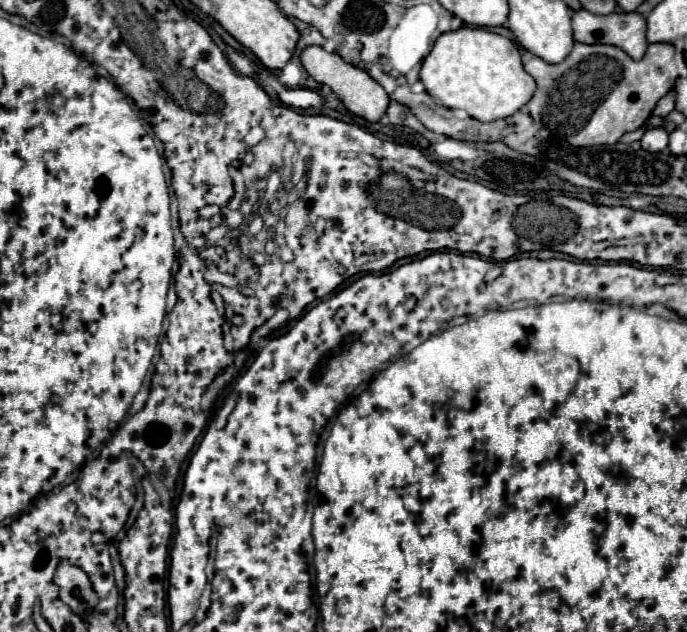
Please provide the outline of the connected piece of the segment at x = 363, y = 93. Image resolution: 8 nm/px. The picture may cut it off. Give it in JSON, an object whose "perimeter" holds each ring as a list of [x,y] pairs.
{"perimeter":[[[306,47],[302,51],[302,65],[318,83],[328,85],[342,99],[346,109],[354,115],[364,117],[366,121],[380,121],[380,117],[386,113],[390,97],[384,91],[384,87],[378,81],[374,81],[366,71],[346,63],[338,53],[328,53],[322,47]]]}

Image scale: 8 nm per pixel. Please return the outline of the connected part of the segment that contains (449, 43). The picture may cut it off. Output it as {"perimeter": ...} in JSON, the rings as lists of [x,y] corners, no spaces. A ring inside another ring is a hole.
{"perimeter":[[[460,27],[442,33],[422,63],[420,81],[444,107],[464,109],[470,117],[480,121],[496,121],[514,115],[536,91],[536,81],[524,71],[516,43],[476,27]]]}

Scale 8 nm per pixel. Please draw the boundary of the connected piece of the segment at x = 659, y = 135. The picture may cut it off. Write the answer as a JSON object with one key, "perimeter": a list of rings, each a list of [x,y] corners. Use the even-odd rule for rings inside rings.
{"perimeter":[[[648,129],[642,137],[642,149],[650,153],[658,153],[668,147],[668,131],[666,129]]]}

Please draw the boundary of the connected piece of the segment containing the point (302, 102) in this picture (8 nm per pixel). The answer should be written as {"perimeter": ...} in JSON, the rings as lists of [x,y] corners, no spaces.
{"perimeter":[[[284,89],[282,93],[278,93],[278,97],[282,103],[294,109],[312,109],[312,107],[324,105],[322,95],[312,89]]]}

